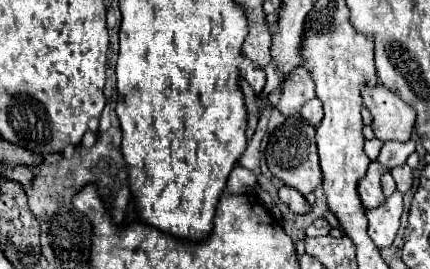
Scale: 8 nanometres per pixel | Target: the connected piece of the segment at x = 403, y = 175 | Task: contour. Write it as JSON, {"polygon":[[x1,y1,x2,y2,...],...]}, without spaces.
{"polygon":[[407,165,395,167,395,169,391,169,391,175,393,175,395,183,397,183,397,191,407,193,411,189,411,185,413,185,413,171,411,171,411,167,407,167]]}

